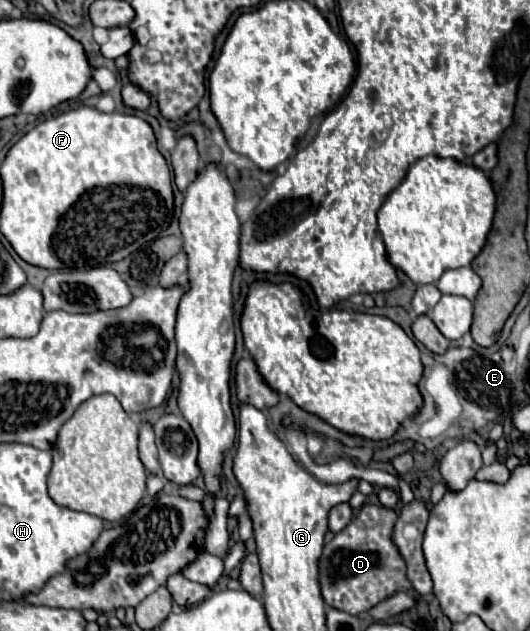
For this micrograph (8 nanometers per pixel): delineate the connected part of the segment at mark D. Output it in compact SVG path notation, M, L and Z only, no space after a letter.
M363 505L353 521L325 543L319 559L319 585L323 601L349 615L367 613L371 607L389 599L401 589L409 589L407 565L393 543L393 527L397 513L383 505Z

